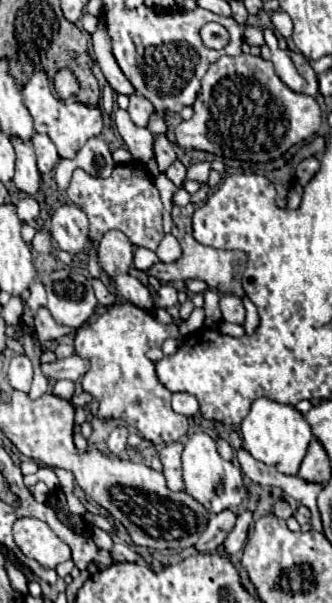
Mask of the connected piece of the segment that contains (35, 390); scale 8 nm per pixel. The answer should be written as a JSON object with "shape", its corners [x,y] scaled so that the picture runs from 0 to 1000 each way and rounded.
{"shape":[[[105,609],[105,625],[99,625],[99,635],[93,635],[87,658],[93,658],[93,662],[111,662],[111,658],[123,658],[136,648],[142,648],[142,629],[130,625],[123,612]]]}

